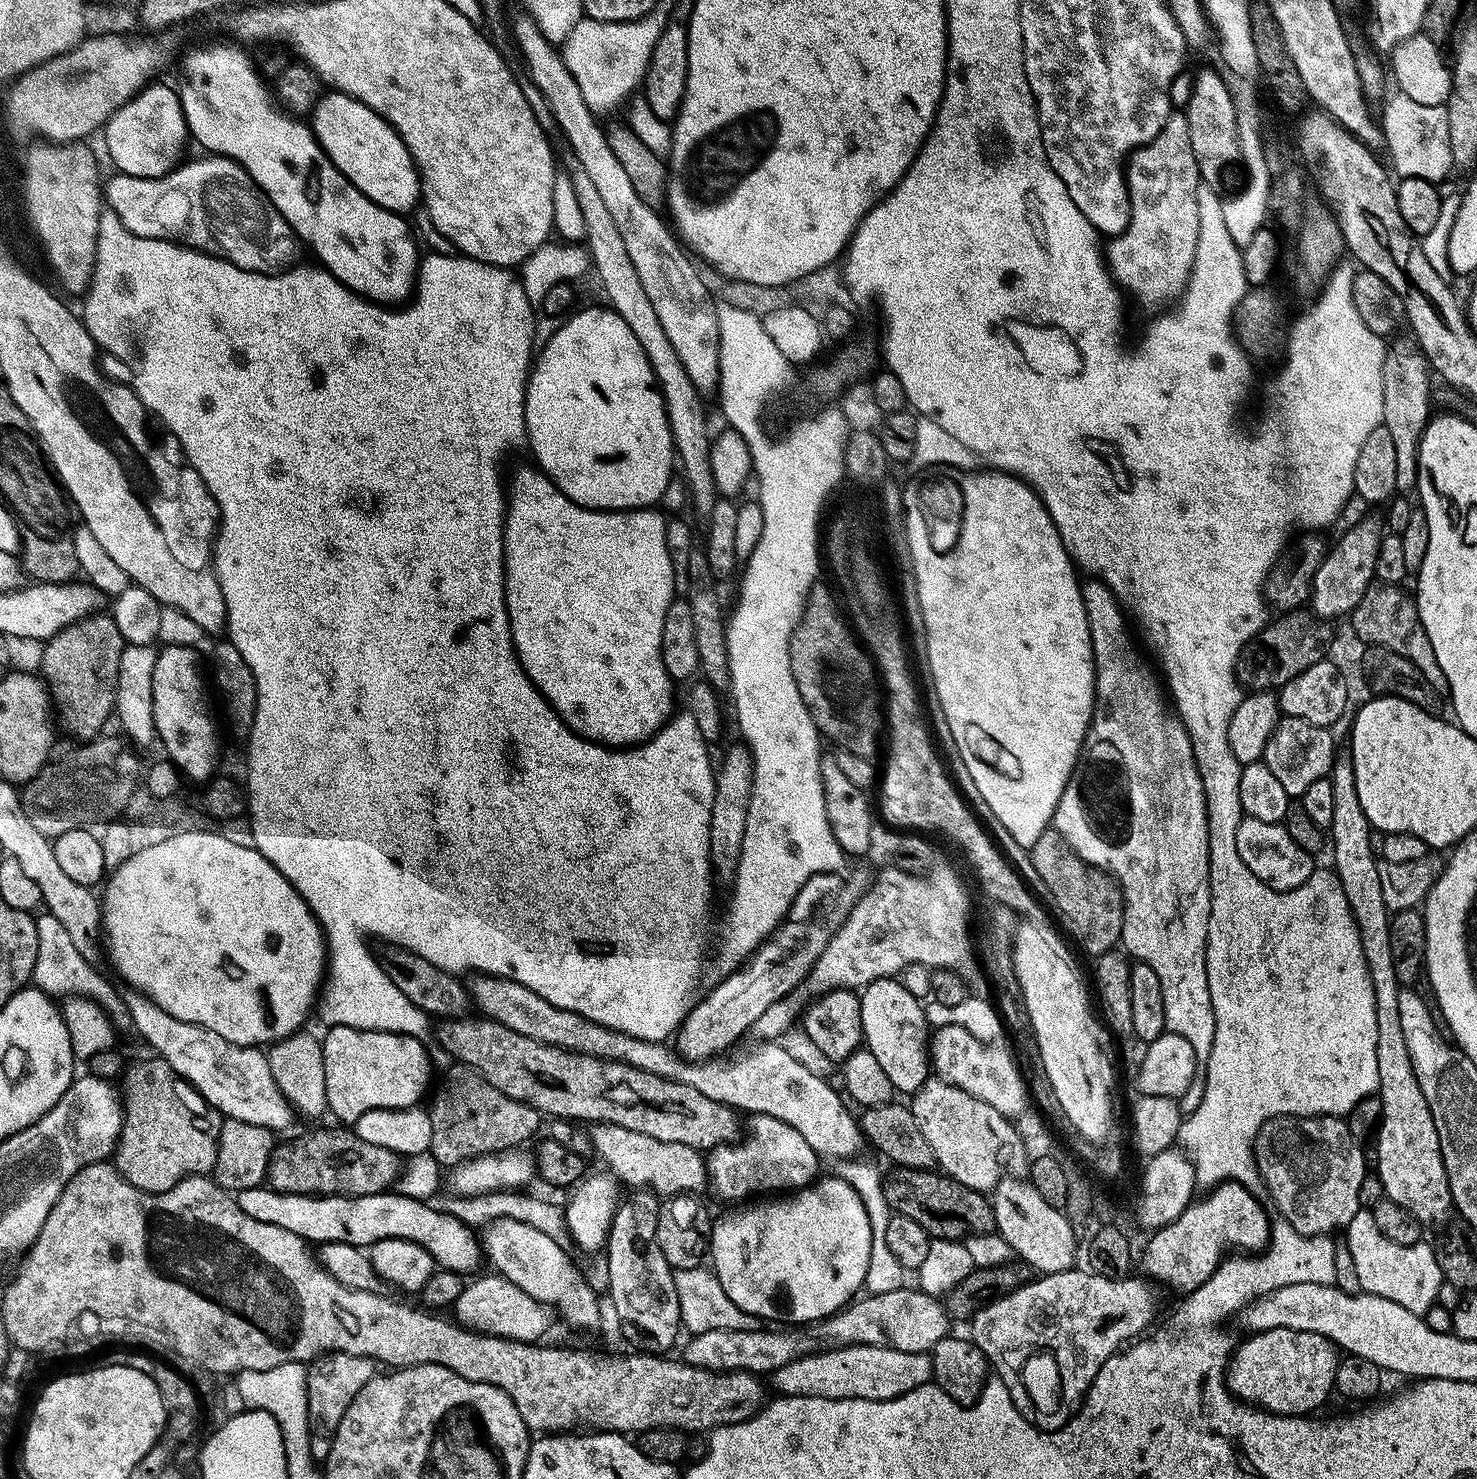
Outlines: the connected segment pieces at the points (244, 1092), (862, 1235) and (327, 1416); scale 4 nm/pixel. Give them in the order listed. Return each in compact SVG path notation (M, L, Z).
M125 991L123 998L124 1004L128 1008L131 1027L133 1029L136 1027L137 1034L156 1051L153 1053L159 1059L166 1061L188 1083L195 1086L198 1094L202 1094L202 1098L206 1098L206 1102L210 1106L217 1108L221 1117L238 1122L254 1122L254 1126L273 1130L284 1128L291 1122L292 1116L294 1117L294 1109L282 1094L282 1090L278 1088L274 1074L270 1074L270 1062L259 1047L243 1048L237 1044L226 1042L226 1038L222 1038L222 1034L214 1034L214 1030L206 1030L197 1024L182 1022L178 1018L166 1014L166 1010L162 1010L162 1006L158 1006L153 1000L138 991Z
M842 1178L835 1179L817 1179L787 1198L773 1199L773 1204L756 1204L713 1223L710 1268L734 1306L761 1321L785 1320L782 1322L788 1326L808 1326L840 1312L855 1292L864 1288L872 1253L870 1218L856 1191Z
M328 1352L325 1356L317 1356L308 1368L308 1431L311 1432L310 1446L312 1456L317 1462L328 1457L332 1445L332 1436L338 1430L338 1422L342 1422L342 1414L346 1414L346 1406L354 1402L354 1394L370 1382L370 1378L378 1375L377 1361L365 1356L355 1356L345 1352Z

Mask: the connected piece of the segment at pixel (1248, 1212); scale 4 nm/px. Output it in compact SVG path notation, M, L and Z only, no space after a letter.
M1236 1181L1223 1182L1207 1194L1210 1195L1193 1201L1178 1219L1151 1235L1153 1237L1142 1258L1145 1275L1149 1279L1166 1282L1183 1294L1191 1294L1204 1285L1219 1267L1224 1256L1223 1248L1260 1252L1268 1246L1272 1220L1256 1194Z

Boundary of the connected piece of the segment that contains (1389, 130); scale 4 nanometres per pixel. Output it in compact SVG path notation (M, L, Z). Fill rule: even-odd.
M1396 94L1392 101L1389 99L1383 105L1384 122L1382 120L1383 139L1386 141L1386 148L1396 163L1396 168L1405 177L1420 176L1428 181L1435 181L1436 175L1440 172L1440 163L1446 160L1446 140L1432 123L1438 115L1437 109L1430 106L1422 106L1414 102L1414 98L1403 94Z

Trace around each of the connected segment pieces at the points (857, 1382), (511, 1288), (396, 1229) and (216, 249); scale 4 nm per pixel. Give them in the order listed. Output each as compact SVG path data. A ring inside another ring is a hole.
M854 1344L825 1349L800 1357L771 1373L770 1384L783 1396L830 1398L831 1400L886 1401L931 1383L932 1357L929 1353L900 1352L894 1348Z
M501 1274L492 1276L477 1275L477 1280L469 1279L465 1283L462 1294L458 1294L454 1305L455 1319L461 1325L489 1336L502 1336L505 1340L523 1340L536 1342L548 1328L552 1316L547 1307L536 1301L513 1282Z
M261 1186L242 1190L235 1197L250 1218L270 1222L270 1226L282 1226L282 1230L290 1230L290 1234L298 1234L306 1242L316 1240L317 1245L337 1240L371 1246L378 1240L402 1238L425 1248L441 1269L450 1272L472 1274L482 1264L481 1241L469 1225L439 1207L431 1208L431 1203L404 1197L395 1190L373 1196L299 1196Z
M212 154L209 160L192 160L181 163L166 176L157 176L154 180L140 180L137 176L121 175L120 204L132 208L135 204L144 204L141 212L136 212L126 224L127 231L135 236L144 236L147 240L171 240L181 246L203 250L214 256L222 256L239 268L251 272L275 274L295 265L298 237L286 218L278 209L273 208L267 199L254 187L249 175L234 160L227 156ZM212 192L212 204L208 195Z

